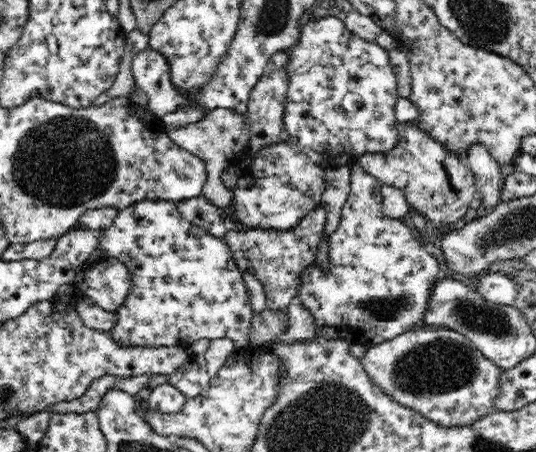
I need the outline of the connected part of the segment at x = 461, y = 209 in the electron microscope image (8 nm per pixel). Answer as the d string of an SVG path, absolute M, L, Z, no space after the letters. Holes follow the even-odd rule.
M412 122L397 123L397 144L390 151L384 153L367 153L355 159L364 171L375 176L381 184L387 184L394 188L400 189L412 210L419 210L421 215L430 218L436 228L462 220L468 212L468 208L476 194L475 175L469 170L466 162L460 157L455 157L440 142L433 141L431 137L427 137ZM433 194L442 194L444 196L444 206L437 209L434 206Z

